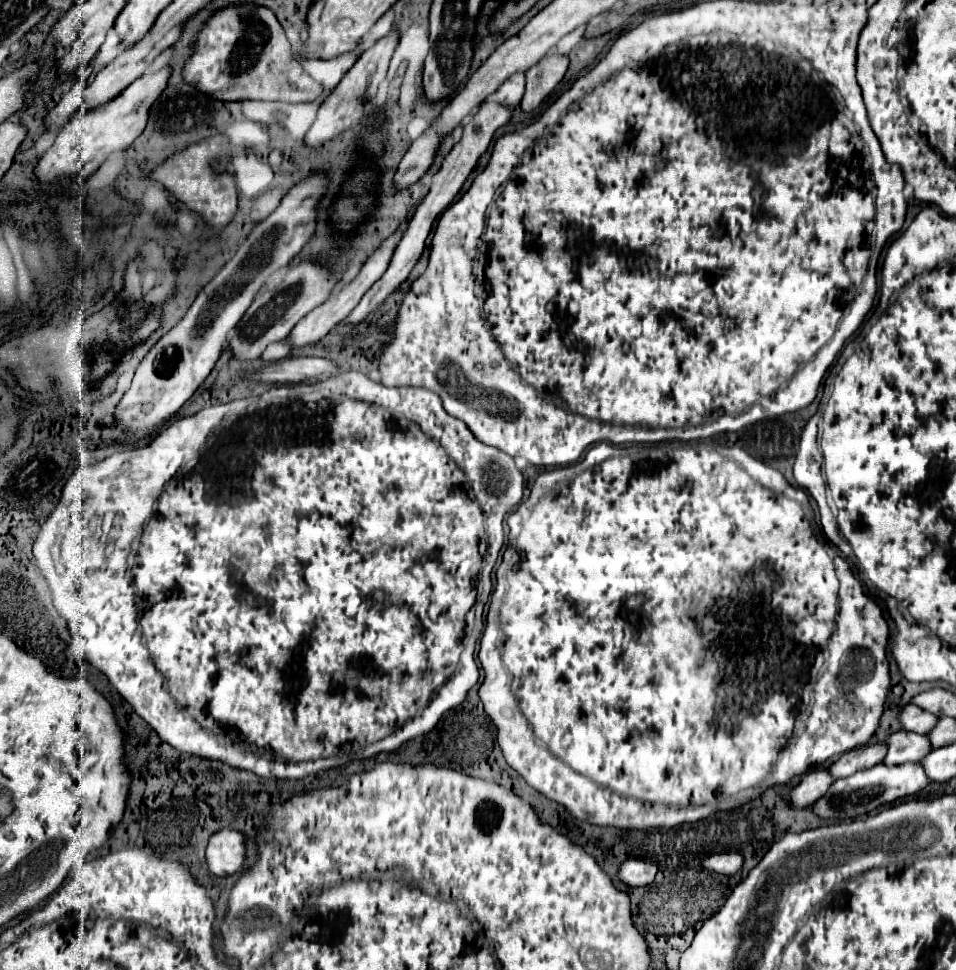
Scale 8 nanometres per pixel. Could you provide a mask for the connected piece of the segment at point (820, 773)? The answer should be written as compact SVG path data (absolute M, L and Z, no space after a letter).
M818 769L818 771L806 773L802 777L802 781L790 791L788 799L794 807L814 805L820 797L824 797L824 793L830 789L832 783L834 783L834 777L830 775L828 769Z

